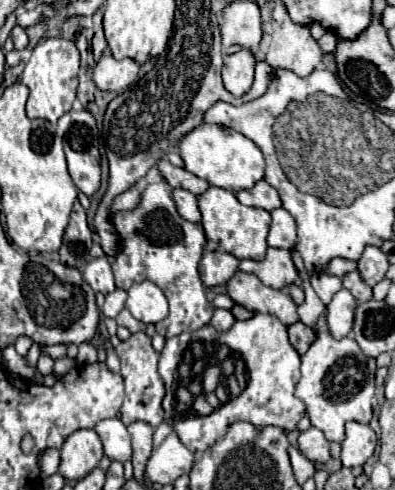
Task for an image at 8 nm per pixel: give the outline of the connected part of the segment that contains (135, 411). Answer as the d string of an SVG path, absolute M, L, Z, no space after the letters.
M145 332L131 334L131 338L121 342L115 348L115 352L121 358L121 376L125 380L125 402L121 408L121 422L129 426L131 422L143 420L143 422L149 422L151 426L159 426L163 422L161 400L165 396L165 386L157 372L159 352L155 352L155 348L151 346L151 338Z

